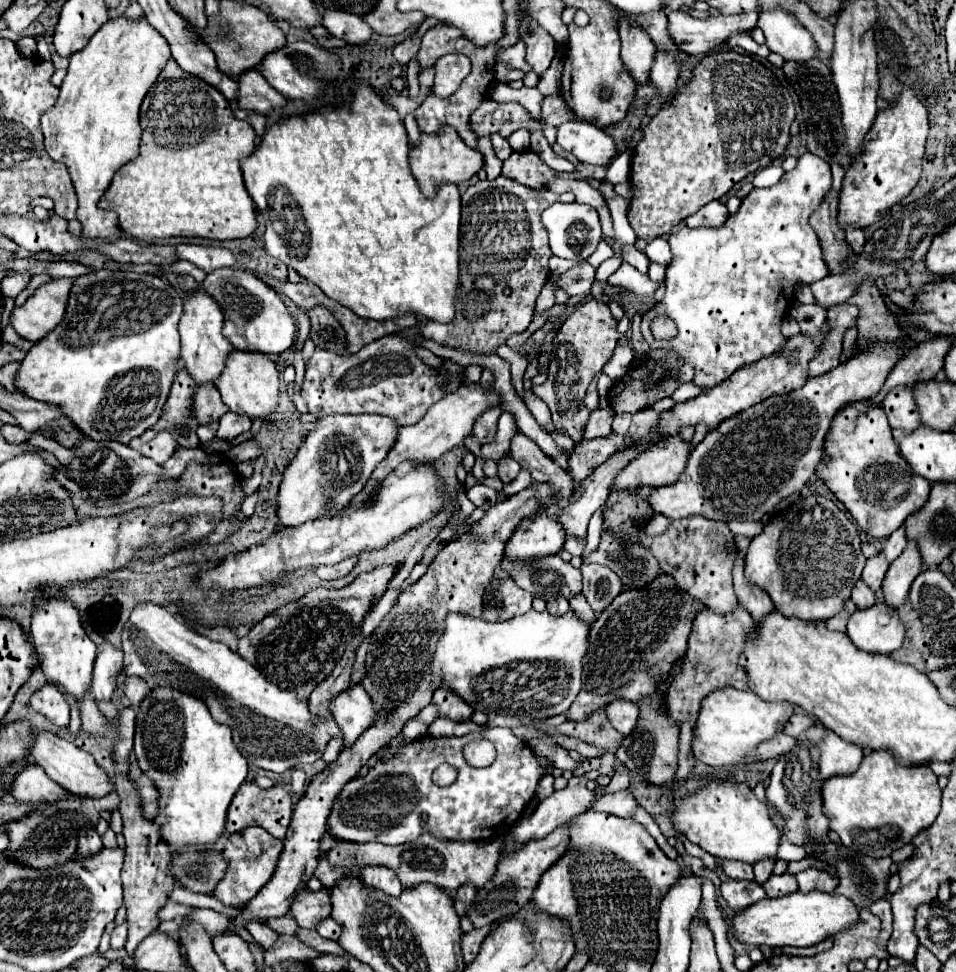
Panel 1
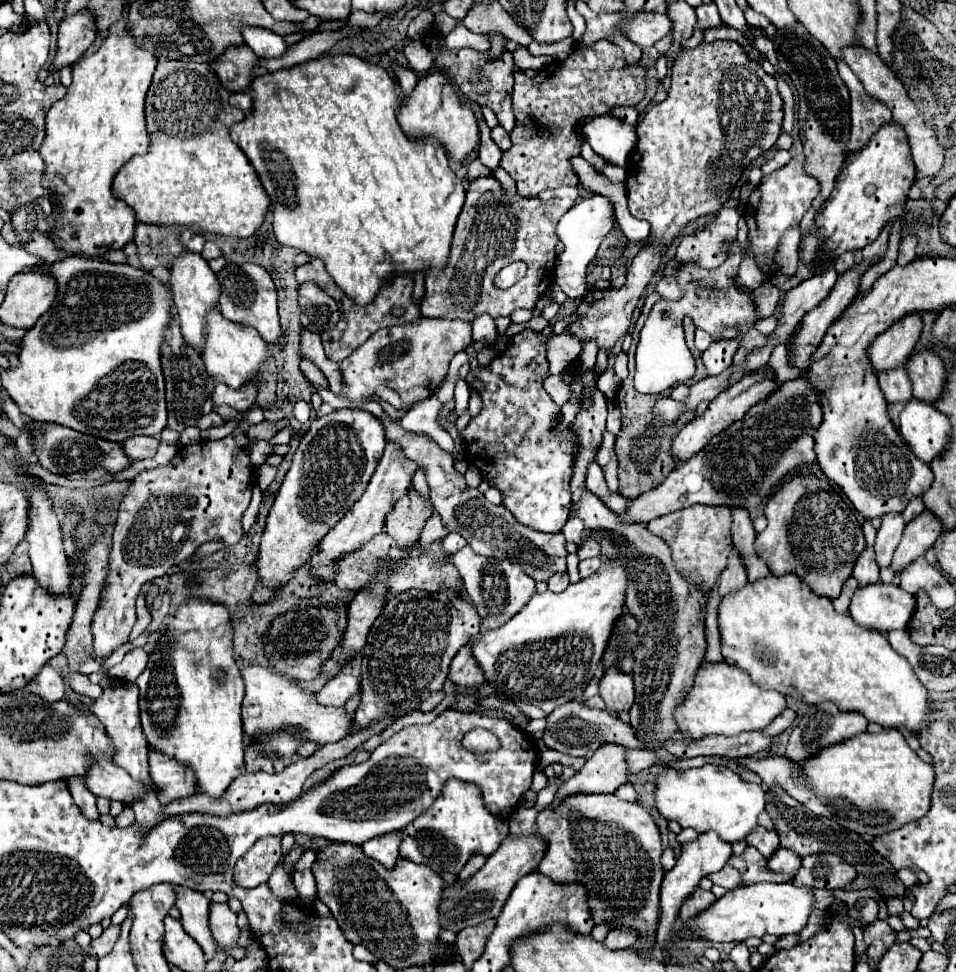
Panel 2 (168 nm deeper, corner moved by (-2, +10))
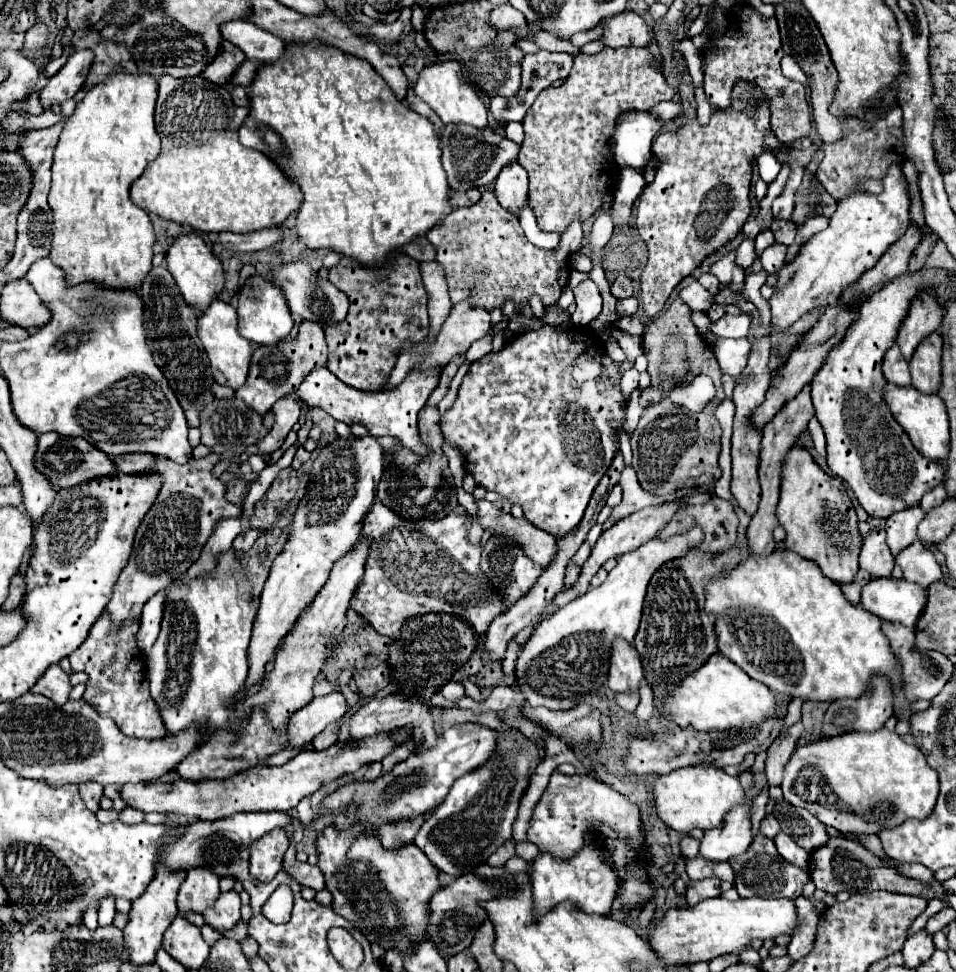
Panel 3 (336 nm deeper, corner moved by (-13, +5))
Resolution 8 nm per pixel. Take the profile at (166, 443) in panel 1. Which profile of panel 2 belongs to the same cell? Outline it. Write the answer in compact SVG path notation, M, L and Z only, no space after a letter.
M130 437L122 443L122 449L126 453L128 459L136 461L136 459L146 459L146 457L154 457L158 447L158 439L156 437Z

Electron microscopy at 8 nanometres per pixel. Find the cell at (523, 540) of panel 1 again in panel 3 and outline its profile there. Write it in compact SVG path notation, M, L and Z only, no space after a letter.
M545 326L541 330L533 330L533 332L525 332L523 336L517 336L515 340L505 344L497 354L487 354L481 360L473 362L469 374L465 374L465 378L459 386L457 402L441 420L441 430L443 430L445 440L449 444L457 446L465 454L465 472L473 474L473 478L479 486L483 486L487 490L495 490L501 496L509 498L513 504L519 504L523 508L523 516L533 526L561 538L563 534L573 530L577 526L577 522L581 520L581 514L585 512L585 506L591 498L593 486L597 486L597 482L609 468L615 450L619 448L617 430L623 430L623 418L625 418L625 406L623 406L623 398L621 398L621 390L619 390L619 378L621 378L621 374L617 372L617 362L613 362L605 354L605 348L603 348L599 336L597 334L593 336L591 328L573 326L565 332L555 332L555 326Z

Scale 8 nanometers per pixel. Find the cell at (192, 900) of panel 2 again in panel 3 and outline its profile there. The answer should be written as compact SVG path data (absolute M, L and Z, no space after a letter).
M197 868L189 870L185 882L181 884L177 906L181 912L197 912L203 914L207 908L217 902L219 896L219 876L211 870Z

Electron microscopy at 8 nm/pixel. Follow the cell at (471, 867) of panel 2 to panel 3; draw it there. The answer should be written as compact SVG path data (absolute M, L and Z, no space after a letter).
M509 840L509 842L505 842L501 848L497 848L495 854L489 856L487 864L493 866L493 868L499 868L499 866L503 866L513 854L515 854L515 840Z

